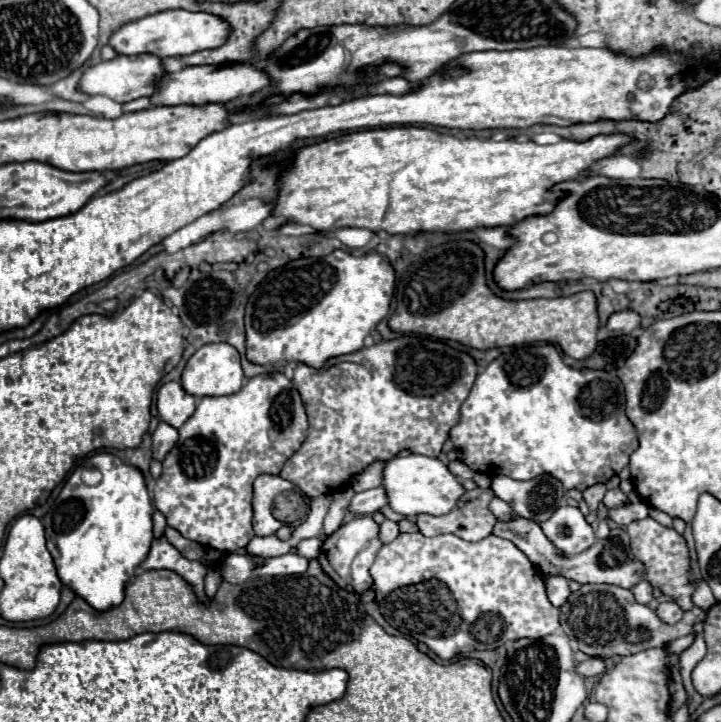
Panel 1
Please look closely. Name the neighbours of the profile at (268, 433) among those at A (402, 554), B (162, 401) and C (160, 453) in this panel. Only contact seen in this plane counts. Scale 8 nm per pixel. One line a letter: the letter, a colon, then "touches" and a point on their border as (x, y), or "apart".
A: apart
B: touches (191, 415)
C: touches (173, 445)

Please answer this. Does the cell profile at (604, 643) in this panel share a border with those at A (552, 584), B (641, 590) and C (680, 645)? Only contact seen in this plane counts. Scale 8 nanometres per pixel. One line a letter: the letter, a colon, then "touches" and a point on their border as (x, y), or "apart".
A: touches (566, 601)
B: touches (636, 599)
C: touches (676, 639)

